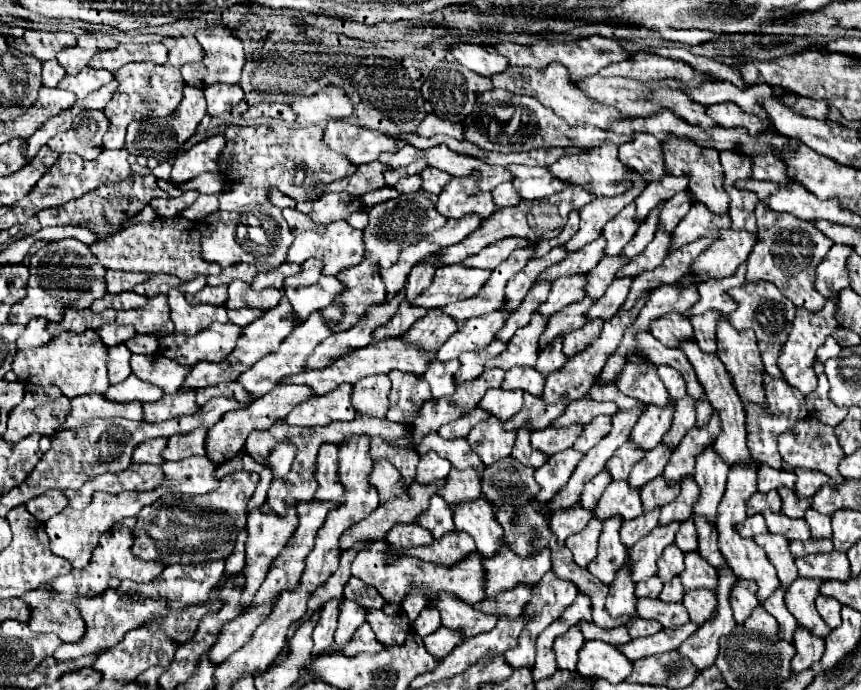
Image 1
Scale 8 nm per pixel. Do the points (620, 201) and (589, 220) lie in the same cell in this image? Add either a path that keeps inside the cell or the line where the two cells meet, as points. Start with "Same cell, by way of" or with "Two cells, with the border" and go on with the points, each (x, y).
Same cell, by way of (603, 209)

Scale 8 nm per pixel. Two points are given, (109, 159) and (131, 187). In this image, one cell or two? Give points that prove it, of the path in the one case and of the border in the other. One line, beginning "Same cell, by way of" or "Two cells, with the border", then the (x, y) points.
Two cells, with the border (73, 201), (76, 198), (83, 197), (88, 192), (94, 192), (100, 186), (113, 185), (116, 182), (124, 181), (132, 174)

